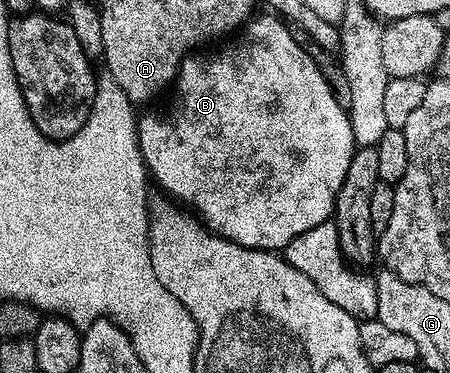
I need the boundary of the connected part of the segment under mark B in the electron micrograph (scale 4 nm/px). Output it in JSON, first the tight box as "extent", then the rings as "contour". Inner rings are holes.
{"extent":[137,16,357,252],"contour":[[[255,16],[255,17],[252,17],[252,18],[251,18],[251,19],[250,19],[250,21],[248,21],[248,22],[247,22],[247,23],[246,23],[246,26],[245,26],[245,31],[246,31],[246,30],[247,30],[247,35],[245,35],[245,36],[244,36],[244,38],[243,38],[243,42],[239,42],[239,43],[237,43],[237,44],[236,44],[236,46],[231,46],[231,47],[229,47],[229,48],[228,48],[228,50],[223,50],[223,51],[221,51],[221,52],[220,52],[220,54],[211,54],[211,55],[207,55],[207,54],[199,54],[199,53],[203,53],[203,52],[195,52],[195,53],[192,53],[192,54],[191,54],[191,55],[190,55],[190,56],[188,56],[188,57],[186,57],[186,58],[184,58],[184,59],[183,59],[183,62],[182,62],[182,63],[181,63],[181,65],[179,65],[179,73],[178,73],[178,75],[177,75],[177,81],[176,81],[176,82],[175,82],[175,83],[174,83],[174,86],[173,86],[173,91],[174,91],[174,90],[175,90],[175,98],[176,98],[176,102],[175,102],[175,107],[173,107],[173,108],[172,108],[172,110],[171,110],[171,111],[169,111],[169,112],[168,112],[168,114],[147,114],[147,115],[145,115],[145,116],[144,116],[144,118],[143,118],[143,115],[142,115],[142,117],[140,117],[140,118],[139,118],[139,119],[138,119],[138,122],[137,122],[137,125],[138,125],[138,127],[139,127],[139,151],[140,151],[140,152],[141,152],[141,156],[142,156],[142,157],[143,157],[143,165],[144,165],[144,166],[146,166],[146,168],[147,168],[147,172],[148,172],[148,175],[150,175],[150,177],[151,177],[151,178],[152,178],[152,179],[153,179],[153,182],[154,182],[154,185],[155,185],[155,182],[156,182],[156,184],[157,184],[157,185],[159,185],[159,186],[160,186],[160,188],[161,188],[161,189],[163,189],[163,190],[160,190],[160,191],[162,191],[162,193],[163,193],[163,194],[164,194],[164,195],[167,195],[167,196],[170,196],[170,197],[171,197],[171,198],[172,198],[172,199],[174,199],[174,201],[175,201],[175,202],[176,202],[176,203],[179,203],[179,204],[182,204],[182,205],[183,205],[183,206],[184,206],[184,207],[187,207],[187,208],[190,208],[190,209],[191,209],[191,210],[192,210],[192,211],[194,211],[194,213],[195,213],[195,214],[196,214],[196,215],[198,215],[198,217],[199,217],[199,218],[200,218],[200,219],[202,219],[202,221],[203,221],[203,222],[204,222],[204,223],[205,223],[205,225],[206,225],[206,227],[207,227],[207,229],[208,229],[208,230],[210,230],[210,231],[212,231],[212,232],[214,232],[214,233],[216,233],[216,234],[219,234],[219,235],[220,235],[220,236],[222,236],[222,237],[223,237],[223,238],[228,238],[228,239],[229,239],[229,241],[230,241],[230,242],[236,242],[236,243],[237,243],[237,244],[241,244],[241,245],[242,245],[242,246],[244,246],[244,247],[245,247],[245,248],[253,248],[253,249],[254,249],[254,250],[270,250],[270,251],[272,251],[272,252],[282,252],[282,251],[283,251],[283,250],[284,250],[284,248],[286,248],[286,246],[287,246],[287,245],[288,245],[288,244],[290,244],[290,243],[291,243],[291,241],[292,241],[292,240],[294,240],[294,238],[296,238],[296,237],[297,237],[297,236],[301,236],[301,232],[309,232],[309,228],[317,228],[317,224],[321,224],[321,223],[322,223],[322,222],[326,222],[326,221],[328,221],[328,219],[330,219],[330,218],[331,218],[331,217],[332,217],[332,215],[334,215],[334,213],[335,213],[335,201],[336,201],[336,200],[337,200],[337,194],[338,194],[338,193],[339,193],[339,192],[341,192],[341,184],[342,184],[342,183],[343,183],[343,181],[344,181],[344,180],[345,180],[345,172],[349,172],[349,160],[353,160],[353,156],[354,156],[354,155],[355,155],[355,151],[356,151],[356,149],[357,149],[357,145],[356,145],[356,143],[355,143],[355,140],[354,140],[354,134],[353,134],[353,128],[352,128],[352,127],[351,127],[351,119],[350,119],[350,117],[349,117],[349,114],[348,114],[348,111],[345,111],[345,110],[343,110],[343,109],[342,109],[342,108],[341,108],[341,104],[337,104],[337,100],[336,100],[336,99],[335,99],[335,97],[334,97],[334,96],[333,96],[333,92],[332,92],[332,91],[331,91],[331,89],[330,89],[330,88],[329,88],[329,84],[325,84],[325,76],[321,76],[321,72],[317,72],[317,64],[313,64],[313,60],[309,60],[309,56],[305,56],[305,52],[304,52],[304,51],[303,51],[303,49],[302,49],[302,48],[301,48],[301,44],[297,44],[297,40],[293,40],[293,36],[289,36],[289,25],[288,25],[288,23],[287,23],[287,22],[286,22],[286,21],[284,21],[284,20],[283,20],[283,18],[281,18],[281,17],[278,17],[278,16],[268,16],[268,17],[269,17],[269,18],[258,18],[258,16]]]}

